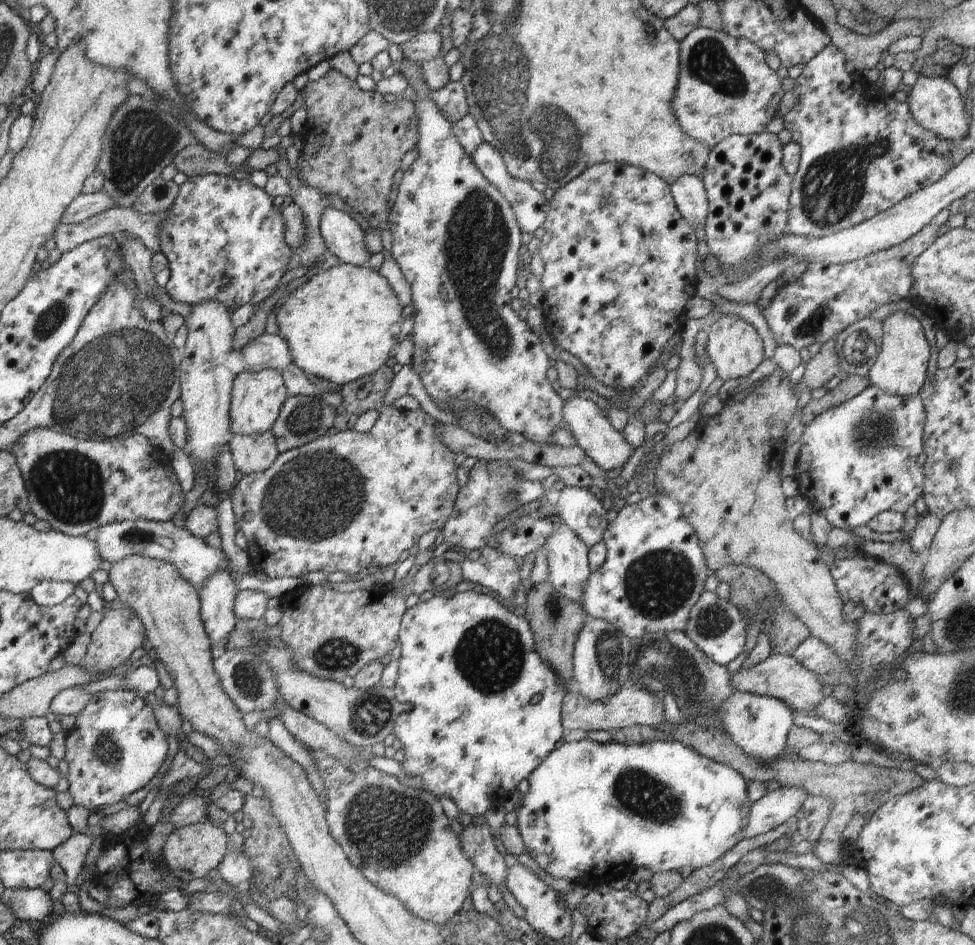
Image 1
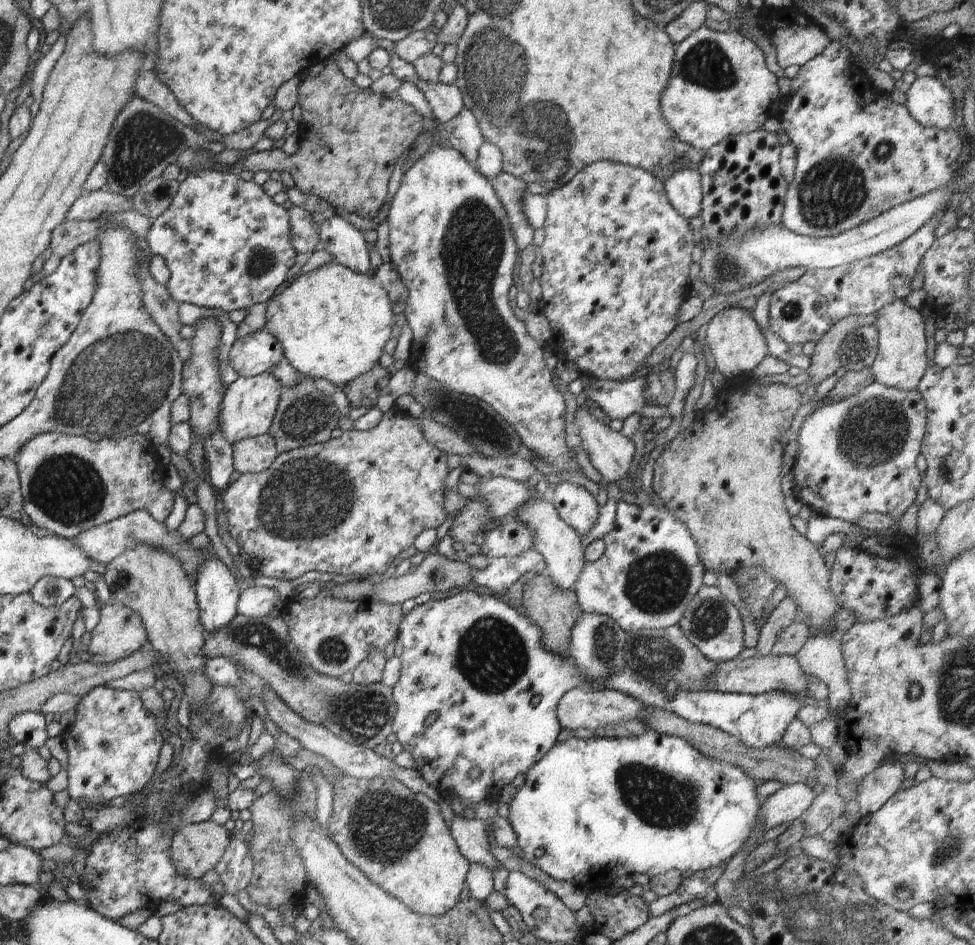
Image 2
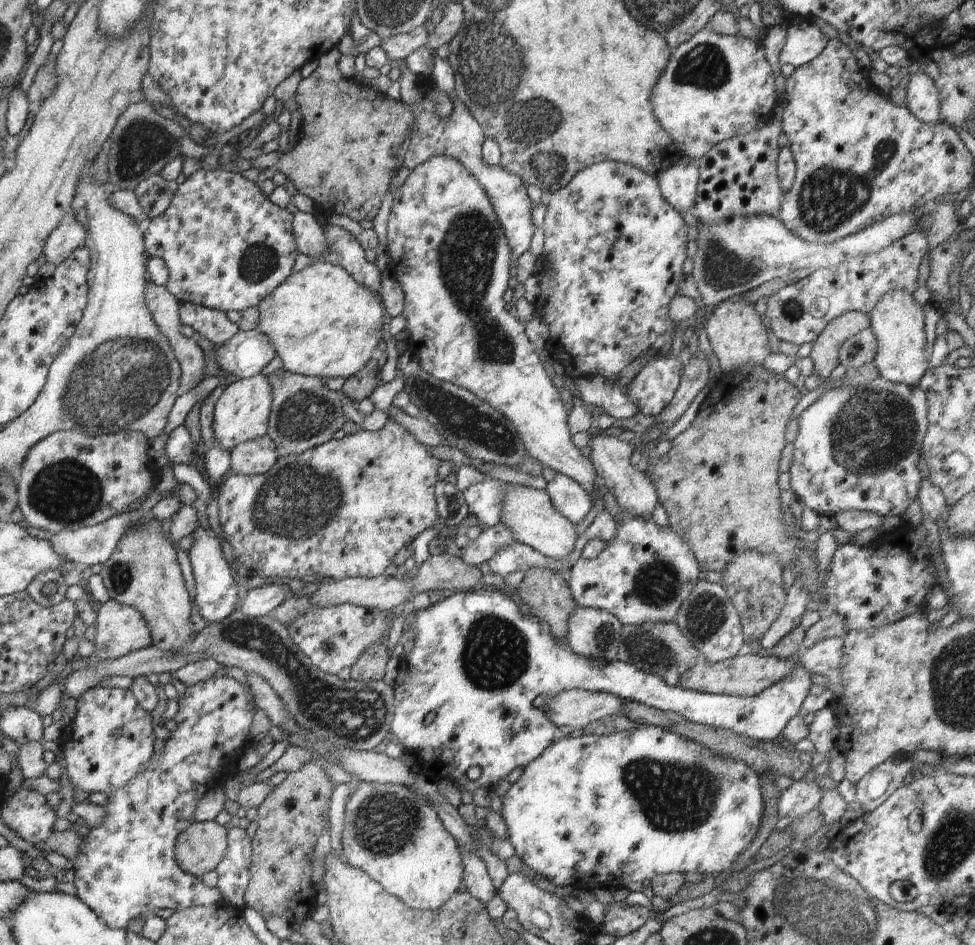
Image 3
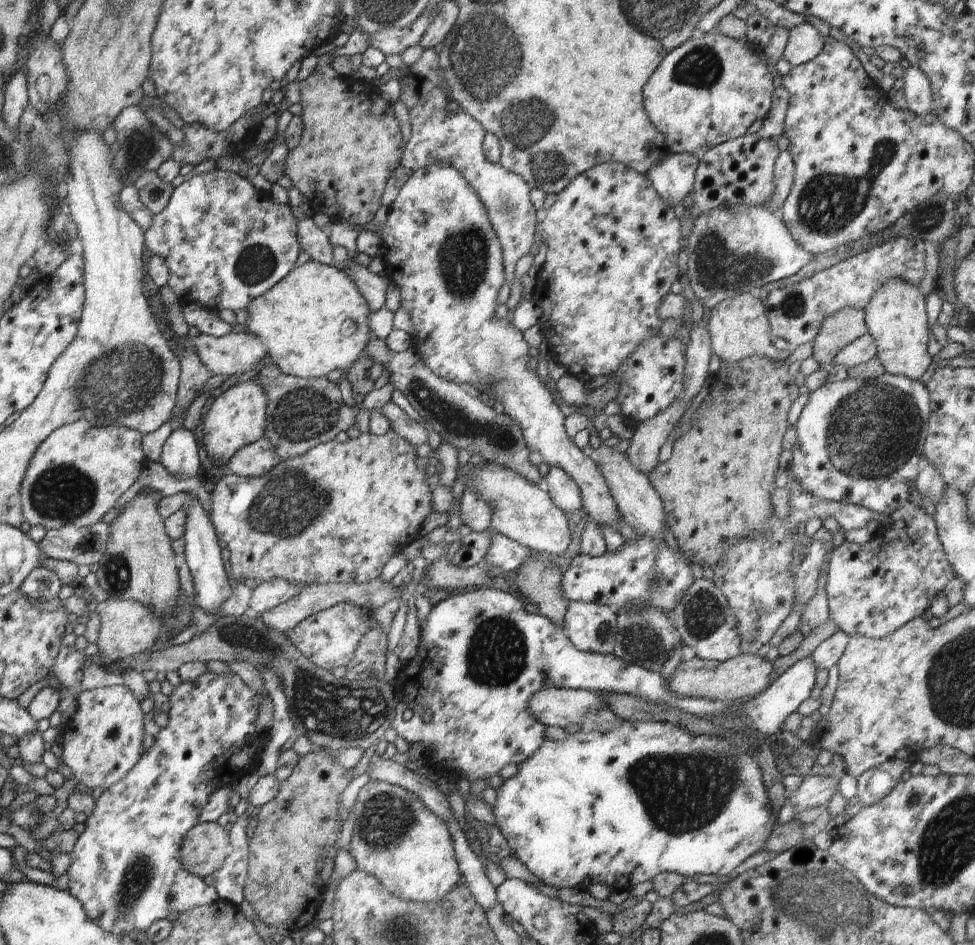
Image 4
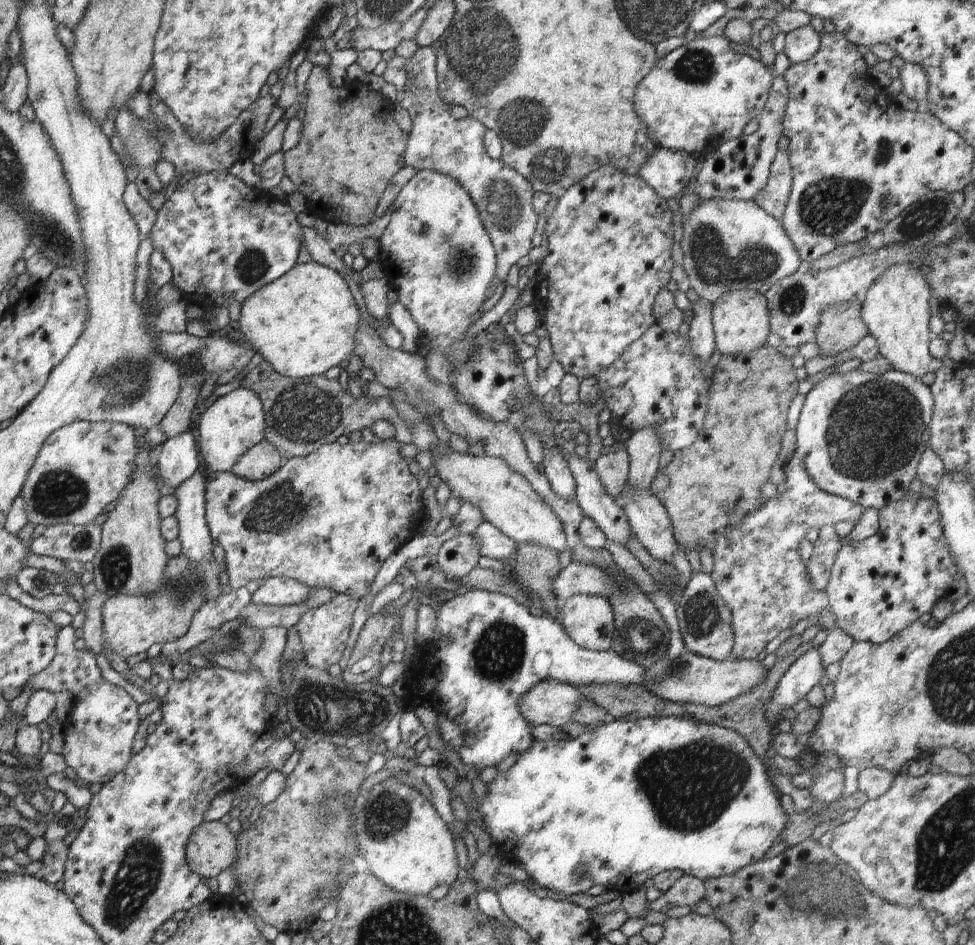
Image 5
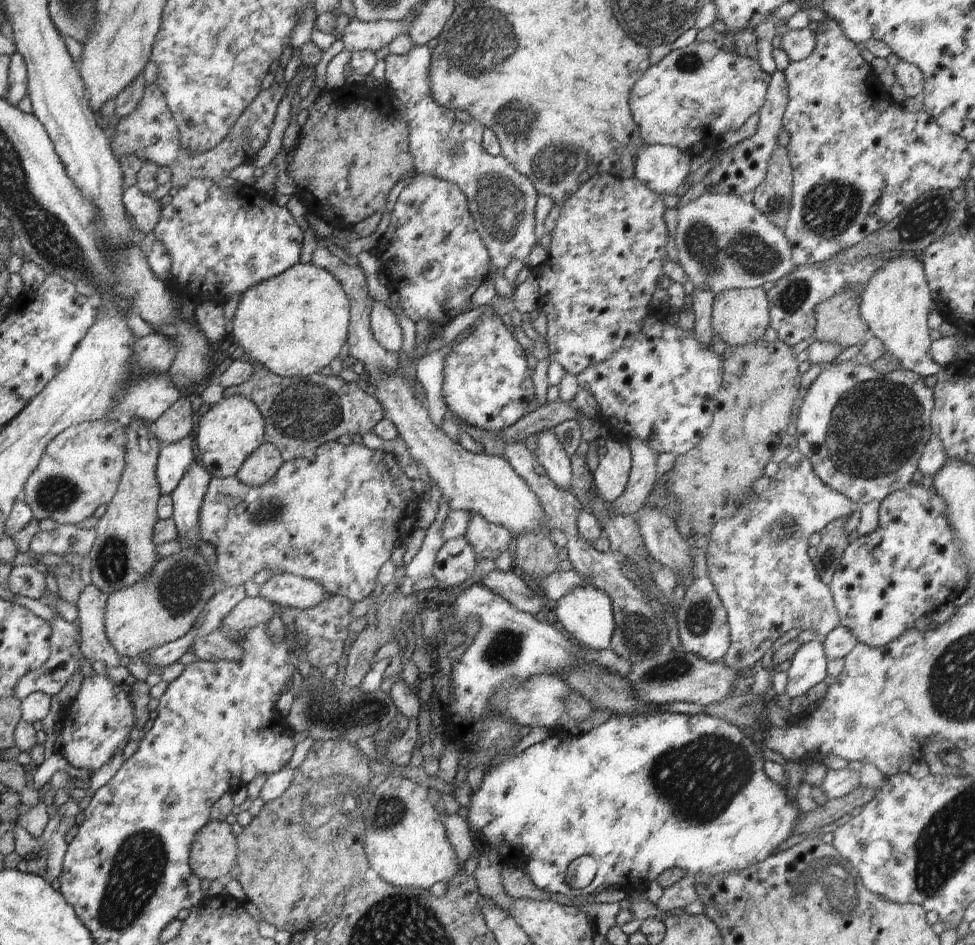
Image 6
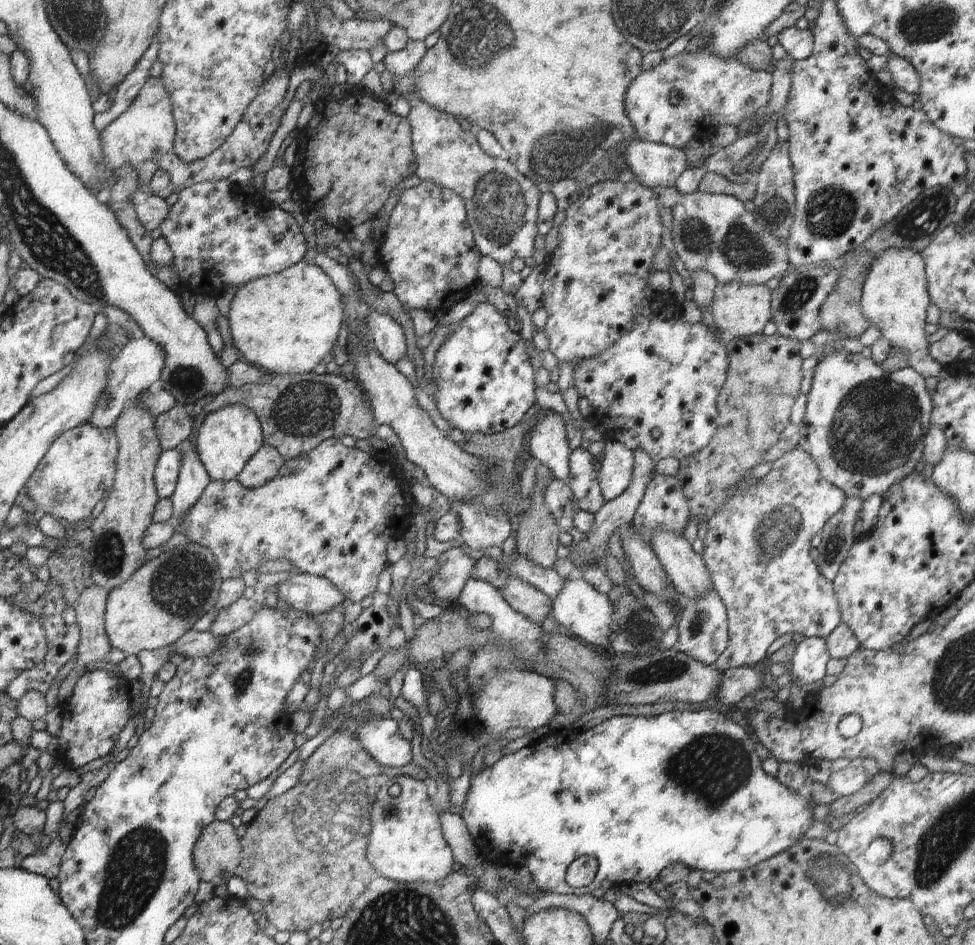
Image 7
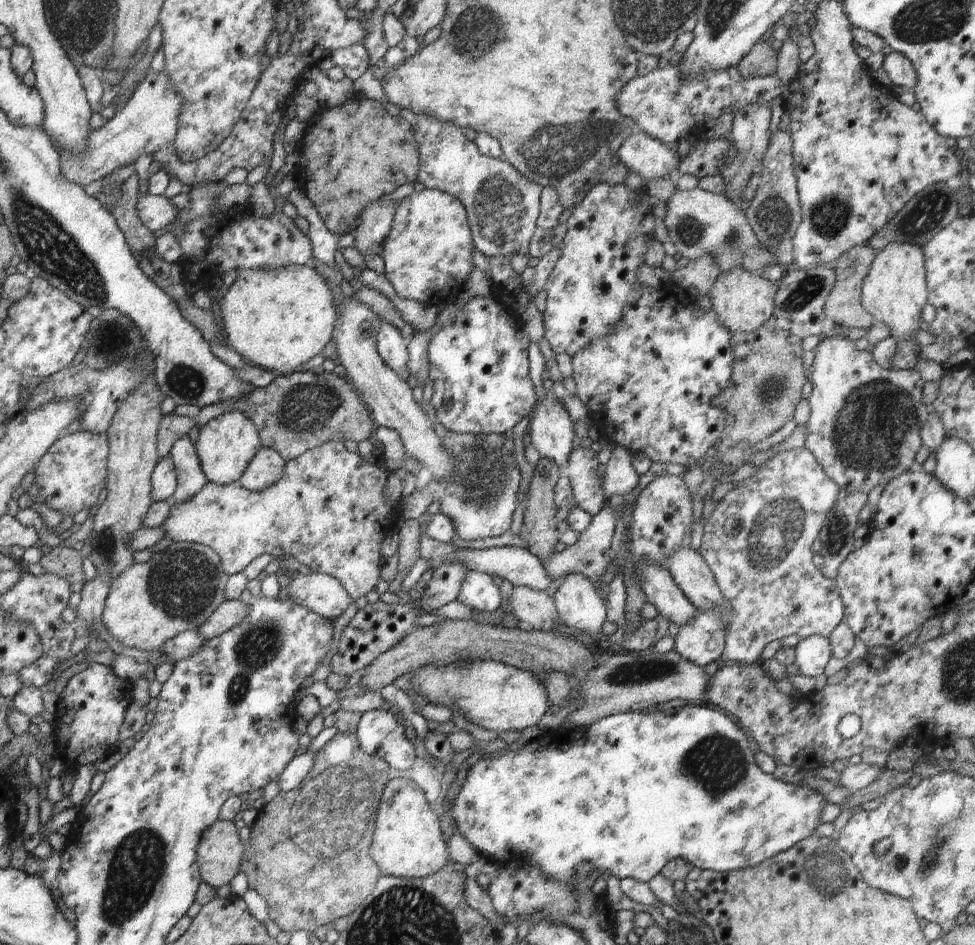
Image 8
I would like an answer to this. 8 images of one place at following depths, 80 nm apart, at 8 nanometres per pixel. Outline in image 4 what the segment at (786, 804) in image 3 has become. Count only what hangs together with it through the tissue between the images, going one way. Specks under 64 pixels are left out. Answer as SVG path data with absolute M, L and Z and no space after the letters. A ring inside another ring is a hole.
M823 771L814 776L806 773L806 778L800 787L788 795L788 800L795 806L796 812L821 804L827 805L837 792L838 783L838 779L826 775Z

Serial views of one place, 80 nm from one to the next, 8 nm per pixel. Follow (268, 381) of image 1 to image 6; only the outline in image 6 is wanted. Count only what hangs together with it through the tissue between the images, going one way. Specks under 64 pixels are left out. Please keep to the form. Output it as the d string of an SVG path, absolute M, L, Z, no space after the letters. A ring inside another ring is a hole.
M242 395L222 399L207 409L196 430L200 460L213 477L236 477L244 461L265 442L265 424L258 407Z

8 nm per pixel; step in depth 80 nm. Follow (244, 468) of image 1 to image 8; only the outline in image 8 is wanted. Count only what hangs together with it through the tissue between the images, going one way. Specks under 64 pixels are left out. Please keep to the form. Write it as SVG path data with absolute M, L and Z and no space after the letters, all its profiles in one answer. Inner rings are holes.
M262 447L239 478L240 486L260 492L276 484L283 475L286 461L274 449Z

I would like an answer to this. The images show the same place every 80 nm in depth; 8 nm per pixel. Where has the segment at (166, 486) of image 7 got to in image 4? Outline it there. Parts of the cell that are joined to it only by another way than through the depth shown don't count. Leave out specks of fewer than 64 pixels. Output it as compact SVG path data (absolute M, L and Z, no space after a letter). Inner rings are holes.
M184 427L172 431L163 445L159 462L176 480L198 476L200 461L193 432Z

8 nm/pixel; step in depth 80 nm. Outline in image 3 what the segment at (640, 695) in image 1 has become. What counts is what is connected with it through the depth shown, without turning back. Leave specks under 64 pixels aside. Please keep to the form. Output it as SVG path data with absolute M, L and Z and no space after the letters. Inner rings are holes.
M570 689L551 699L540 695L533 700L533 704L543 709L548 720L557 728L572 726L573 729L583 729L595 720L620 713L624 700L607 692Z

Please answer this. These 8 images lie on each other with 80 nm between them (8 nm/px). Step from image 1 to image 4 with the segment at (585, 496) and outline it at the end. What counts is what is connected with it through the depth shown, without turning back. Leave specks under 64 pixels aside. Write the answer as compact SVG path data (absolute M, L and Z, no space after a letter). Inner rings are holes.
M550 465L549 472L543 479L541 489L550 495L554 504L564 514L583 508L578 485L562 468Z

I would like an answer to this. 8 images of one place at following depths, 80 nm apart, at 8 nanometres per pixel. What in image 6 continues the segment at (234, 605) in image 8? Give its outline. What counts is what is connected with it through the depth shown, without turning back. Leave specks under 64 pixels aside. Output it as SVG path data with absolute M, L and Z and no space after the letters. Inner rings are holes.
M247 596L222 618L220 631L238 633L241 630L252 628L257 624L267 624L274 613L280 614L280 608L275 609L268 599L262 596Z

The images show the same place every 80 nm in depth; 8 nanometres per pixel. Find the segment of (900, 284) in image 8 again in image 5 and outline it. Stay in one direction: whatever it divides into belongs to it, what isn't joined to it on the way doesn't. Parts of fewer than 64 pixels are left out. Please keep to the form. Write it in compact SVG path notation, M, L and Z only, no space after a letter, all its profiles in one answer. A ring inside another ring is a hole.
M895 264L874 280L861 304L862 320L869 334L878 341L879 354L888 360L894 370L920 378L943 366L943 362L934 360L929 351L933 336L929 327L930 297L931 290L924 270L909 264Z

